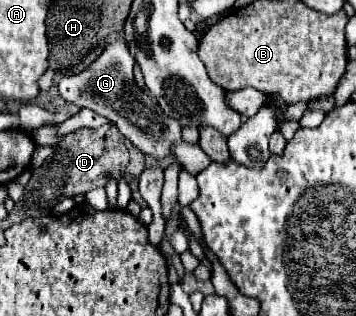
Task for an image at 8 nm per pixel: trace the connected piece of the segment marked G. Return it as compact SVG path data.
M115 38L107 42L103 52L95 58L95 62L91 62L89 68L75 76L63 76L57 88L65 102L75 104L77 108L89 108L109 118L121 130L121 134L129 138L141 152L163 160L167 154L171 154L171 142L181 138L181 124L161 112L157 100L147 90L141 90L137 86L133 78L133 68L135 60L125 38Z

